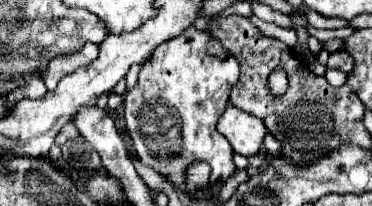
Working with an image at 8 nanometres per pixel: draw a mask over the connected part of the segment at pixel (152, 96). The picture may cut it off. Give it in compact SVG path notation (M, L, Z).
M195 26L187 28L177 38L171 38L161 46L157 46L157 50L153 50L149 60L143 64L137 86L129 90L125 96L123 118L139 160L151 166L163 178L167 178L175 188L185 186L185 168L189 164L207 162L211 166L209 188L211 190L221 188L227 182L227 178L235 172L235 164L233 164L233 150L227 138L223 138L217 132L215 124L227 108L227 100L231 88L237 84L237 78L239 78L239 62L221 46L221 42L215 42L213 34L201 32Z

